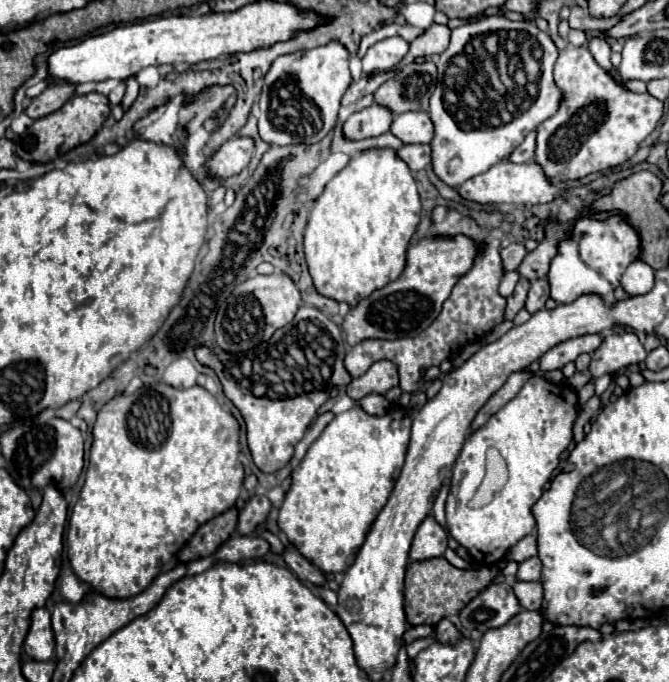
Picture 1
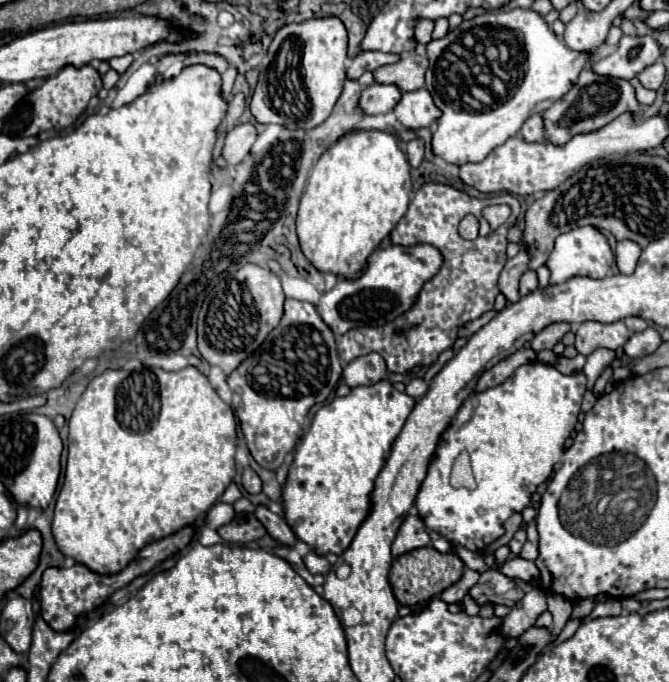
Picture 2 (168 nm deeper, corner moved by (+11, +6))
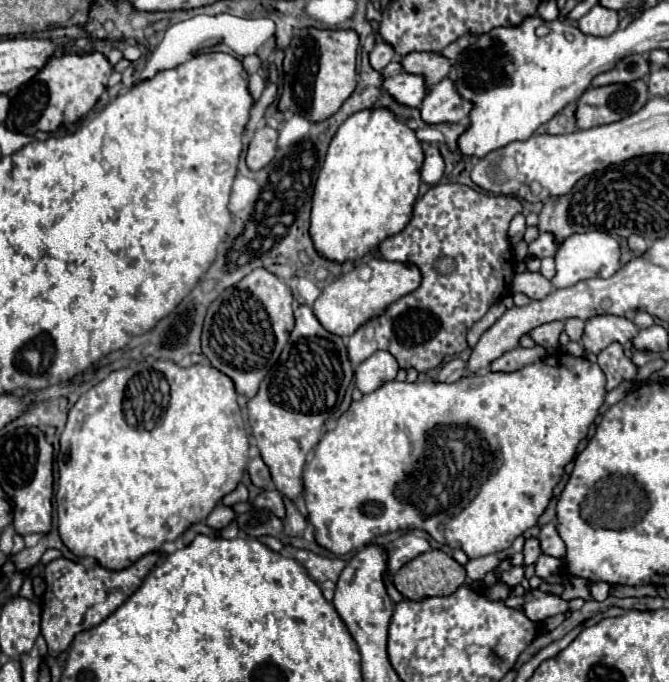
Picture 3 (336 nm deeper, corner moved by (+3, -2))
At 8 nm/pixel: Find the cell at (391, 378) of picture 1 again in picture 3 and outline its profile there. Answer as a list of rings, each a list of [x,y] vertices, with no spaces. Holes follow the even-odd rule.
[[[376,351],[356,367],[356,387],[362,393],[372,393],[380,385],[392,381],[398,373],[398,363],[388,351]]]

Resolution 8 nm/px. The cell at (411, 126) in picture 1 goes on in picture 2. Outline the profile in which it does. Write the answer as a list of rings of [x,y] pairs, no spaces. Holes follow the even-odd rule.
[[[426,89],[402,93],[402,99],[396,103],[396,109],[392,113],[404,125],[404,129],[410,129],[410,131],[432,127],[434,121],[440,117],[440,111],[436,109]]]

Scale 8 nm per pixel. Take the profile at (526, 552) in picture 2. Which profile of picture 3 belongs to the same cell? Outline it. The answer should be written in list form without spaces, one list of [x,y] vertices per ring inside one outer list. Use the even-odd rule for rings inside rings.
[[[550,521],[550,523],[546,523],[546,525],[542,527],[538,539],[540,539],[540,545],[542,545],[542,553],[552,555],[552,557],[558,557],[560,561],[564,561],[566,545],[564,545],[564,541],[560,539],[554,521]]]

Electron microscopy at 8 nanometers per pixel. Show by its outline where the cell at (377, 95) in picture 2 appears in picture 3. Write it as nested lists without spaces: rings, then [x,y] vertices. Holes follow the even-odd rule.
[[[400,73],[396,77],[390,77],[388,81],[384,81],[384,89],[398,103],[410,105],[410,107],[418,107],[428,93],[424,77],[420,77],[416,73]]]

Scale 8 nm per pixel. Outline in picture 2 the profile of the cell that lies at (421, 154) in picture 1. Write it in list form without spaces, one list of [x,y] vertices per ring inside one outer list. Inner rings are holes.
[[[420,139],[408,141],[406,143],[406,157],[408,157],[410,167],[418,167],[422,163],[422,159],[424,159],[424,143]]]

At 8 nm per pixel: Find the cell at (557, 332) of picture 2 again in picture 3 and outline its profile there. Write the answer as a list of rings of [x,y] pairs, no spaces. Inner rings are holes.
[[[550,321],[544,325],[538,325],[536,329],[532,329],[528,335],[534,339],[534,343],[542,345],[544,349],[558,349],[558,335],[564,331],[564,323],[562,321]]]

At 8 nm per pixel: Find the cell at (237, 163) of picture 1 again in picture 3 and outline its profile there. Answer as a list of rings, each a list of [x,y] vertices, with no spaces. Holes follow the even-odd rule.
[[[268,125],[254,133],[254,137],[248,145],[248,153],[246,153],[246,163],[252,171],[266,167],[274,159],[276,141],[278,141],[278,133],[276,133],[276,129],[272,129]]]

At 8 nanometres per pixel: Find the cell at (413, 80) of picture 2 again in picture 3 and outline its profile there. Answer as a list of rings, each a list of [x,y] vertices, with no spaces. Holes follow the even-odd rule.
[[[408,53],[408,57],[398,57],[404,71],[418,73],[426,77],[426,85],[432,87],[440,83],[450,73],[450,59],[446,59],[440,53]]]

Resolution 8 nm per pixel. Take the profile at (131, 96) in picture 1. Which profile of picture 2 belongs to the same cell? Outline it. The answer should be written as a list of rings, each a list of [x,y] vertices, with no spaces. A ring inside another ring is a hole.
[[[124,55],[124,57],[116,57],[116,59],[110,59],[108,63],[110,63],[110,67],[118,73],[118,75],[124,75],[126,73],[126,69],[132,65],[132,55]]]

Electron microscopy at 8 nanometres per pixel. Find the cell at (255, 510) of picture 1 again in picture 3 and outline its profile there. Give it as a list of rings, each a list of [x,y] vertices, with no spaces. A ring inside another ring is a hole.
[[[256,455],[250,465],[248,465],[248,473],[250,473],[250,479],[256,487],[266,487],[266,481],[264,479],[272,479],[270,477],[270,471],[268,471],[268,465],[264,463],[264,459],[260,455]]]

